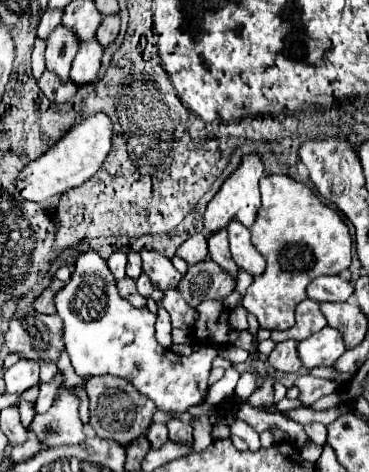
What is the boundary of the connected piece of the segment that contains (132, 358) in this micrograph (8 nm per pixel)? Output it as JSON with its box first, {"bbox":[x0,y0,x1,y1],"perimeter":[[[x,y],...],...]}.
{"bbox":[56,251,218,413],"perimeter":[[[86,251],[78,255],[72,279],[56,295],[56,309],[64,319],[66,351],[78,375],[122,377],[166,413],[184,413],[206,399],[208,377],[212,361],[218,357],[218,349],[204,345],[200,351],[184,357],[158,345],[154,337],[156,315],[146,307],[132,307],[118,295],[116,281],[98,253]]]}

